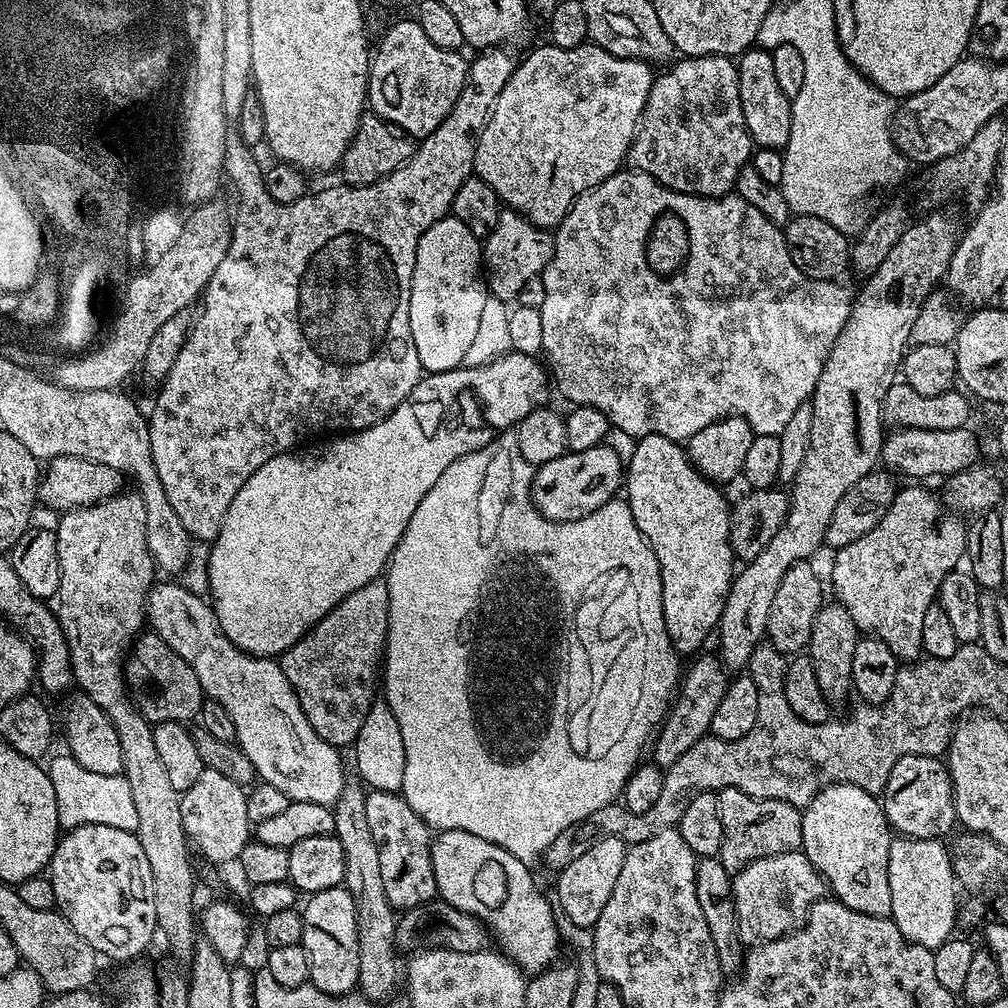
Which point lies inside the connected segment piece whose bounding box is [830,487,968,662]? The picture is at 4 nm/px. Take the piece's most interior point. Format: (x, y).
(886, 579)

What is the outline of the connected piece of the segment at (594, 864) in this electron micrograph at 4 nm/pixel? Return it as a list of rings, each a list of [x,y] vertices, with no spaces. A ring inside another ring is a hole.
[[[602,836],[594,841],[589,848],[582,850],[582,854],[578,854],[578,858],[574,858],[574,862],[570,862],[570,866],[566,866],[558,873],[555,877],[556,896],[554,895],[554,900],[562,916],[562,911],[564,911],[564,916],[570,923],[577,924],[584,930],[590,930],[596,925],[603,908],[606,907],[606,901],[610,898],[610,893],[614,890],[614,885],[618,883],[618,874],[622,870],[622,862],[626,858],[628,849],[629,845],[622,843],[616,836]]]

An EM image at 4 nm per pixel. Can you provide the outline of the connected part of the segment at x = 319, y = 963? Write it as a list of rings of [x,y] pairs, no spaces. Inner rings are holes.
[[[327,888],[321,892],[313,892],[302,904],[302,938],[308,961],[311,984],[318,986],[331,996],[344,996],[359,985],[358,970],[358,926],[354,914],[354,898],[350,898],[347,888]]]

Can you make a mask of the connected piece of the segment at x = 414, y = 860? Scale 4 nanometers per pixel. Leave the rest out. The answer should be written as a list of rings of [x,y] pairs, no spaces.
[[[372,790],[365,795],[364,801],[366,822],[370,825],[370,834],[374,834],[378,863],[382,865],[382,887],[386,889],[390,906],[397,910],[421,908],[437,899],[434,866],[430,862],[433,837],[428,823],[410,810],[403,795]]]

